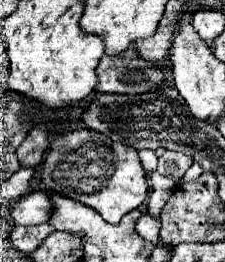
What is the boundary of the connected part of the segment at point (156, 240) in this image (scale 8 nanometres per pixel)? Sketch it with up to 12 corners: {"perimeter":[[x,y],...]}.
{"perimeter":[[148,212],[136,222],[136,230],[152,244],[160,244],[160,220]]}

